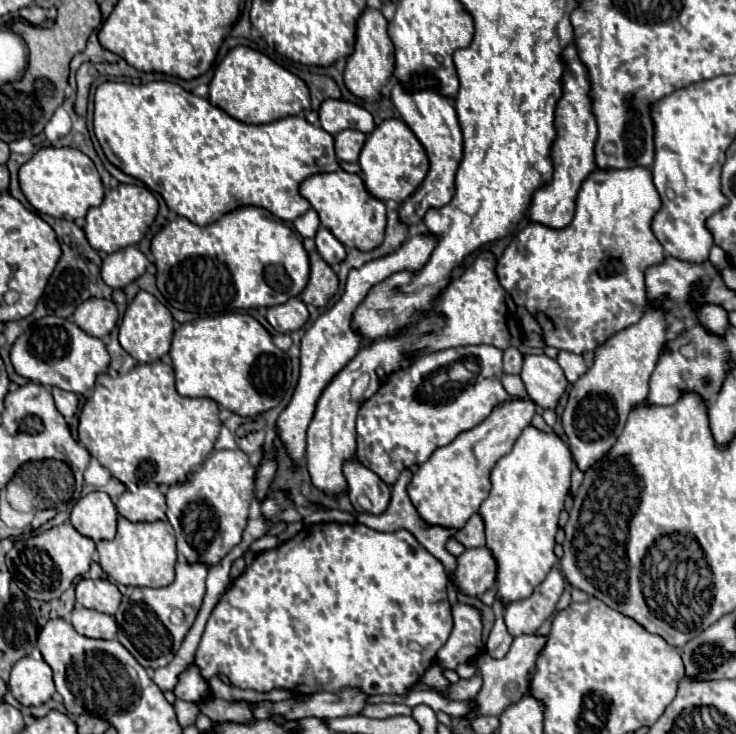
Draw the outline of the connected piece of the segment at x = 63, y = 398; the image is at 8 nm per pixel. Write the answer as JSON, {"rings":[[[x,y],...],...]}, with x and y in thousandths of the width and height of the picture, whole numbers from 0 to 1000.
{"rings":[[[72,529],[72,542],[77,550],[77,559],[94,572],[102,567],[105,556],[107,556],[107,540],[99,534],[88,534],[83,529]]]}

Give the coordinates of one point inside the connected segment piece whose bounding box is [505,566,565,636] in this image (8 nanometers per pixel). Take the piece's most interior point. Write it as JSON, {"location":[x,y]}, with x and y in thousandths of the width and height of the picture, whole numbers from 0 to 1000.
{"location":[712,841]}

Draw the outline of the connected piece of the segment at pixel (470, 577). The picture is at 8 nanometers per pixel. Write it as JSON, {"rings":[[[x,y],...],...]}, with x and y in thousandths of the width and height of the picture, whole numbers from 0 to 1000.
{"rings":[[[637,747],[621,757],[621,774],[613,782],[613,796],[621,807],[635,812],[654,812],[673,798],[675,768],[667,752],[656,747]]]}

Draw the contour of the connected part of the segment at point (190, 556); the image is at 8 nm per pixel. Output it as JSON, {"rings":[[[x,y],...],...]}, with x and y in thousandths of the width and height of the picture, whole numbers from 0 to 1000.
{"rings":[[[292,613],[251,659],[232,662],[227,670],[227,706],[240,728],[243,755],[249,755],[257,768],[273,766],[281,771],[295,771],[295,766],[300,766],[300,760],[327,738],[344,681],[346,681],[346,638],[341,638],[336,619],[327,613]]]}

